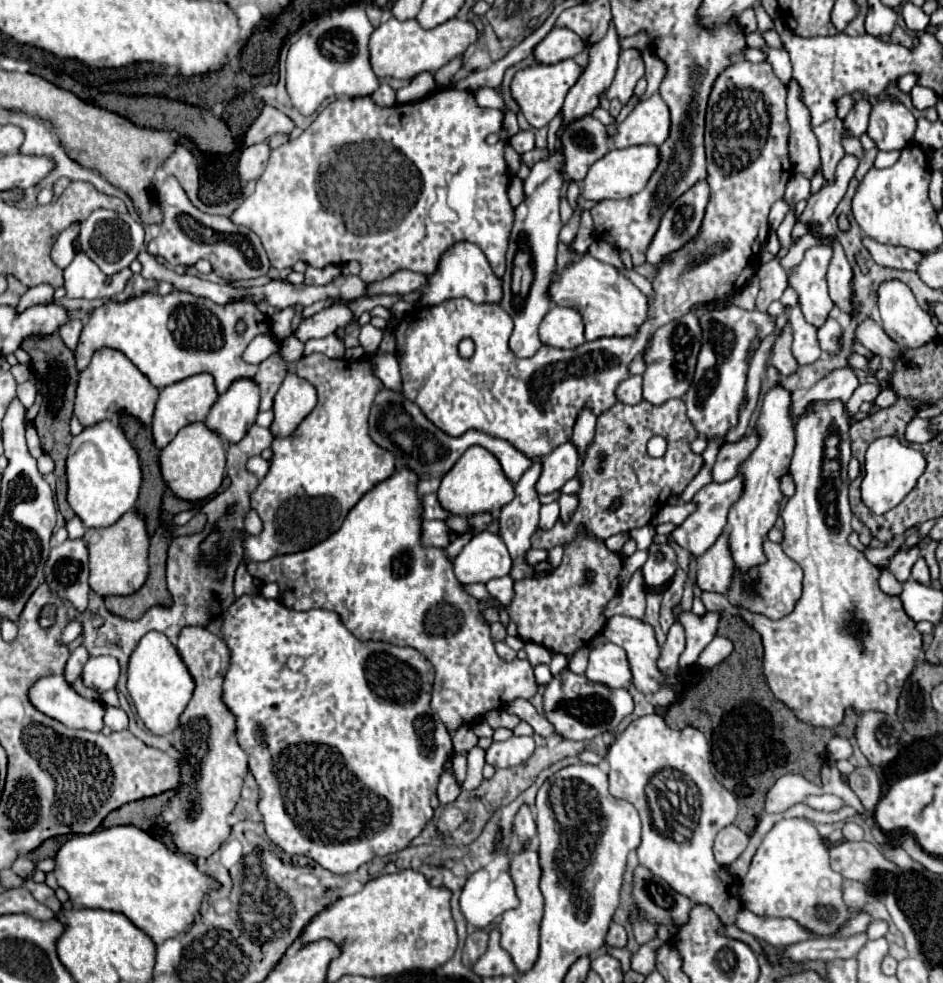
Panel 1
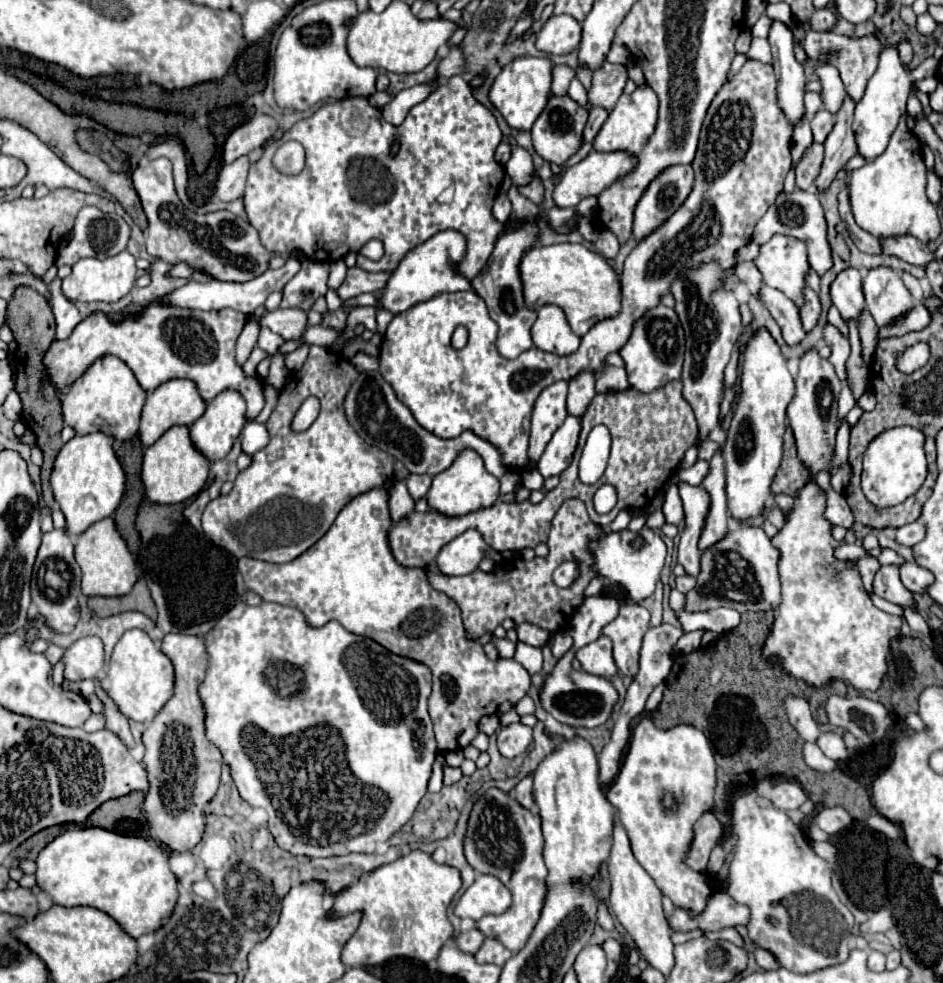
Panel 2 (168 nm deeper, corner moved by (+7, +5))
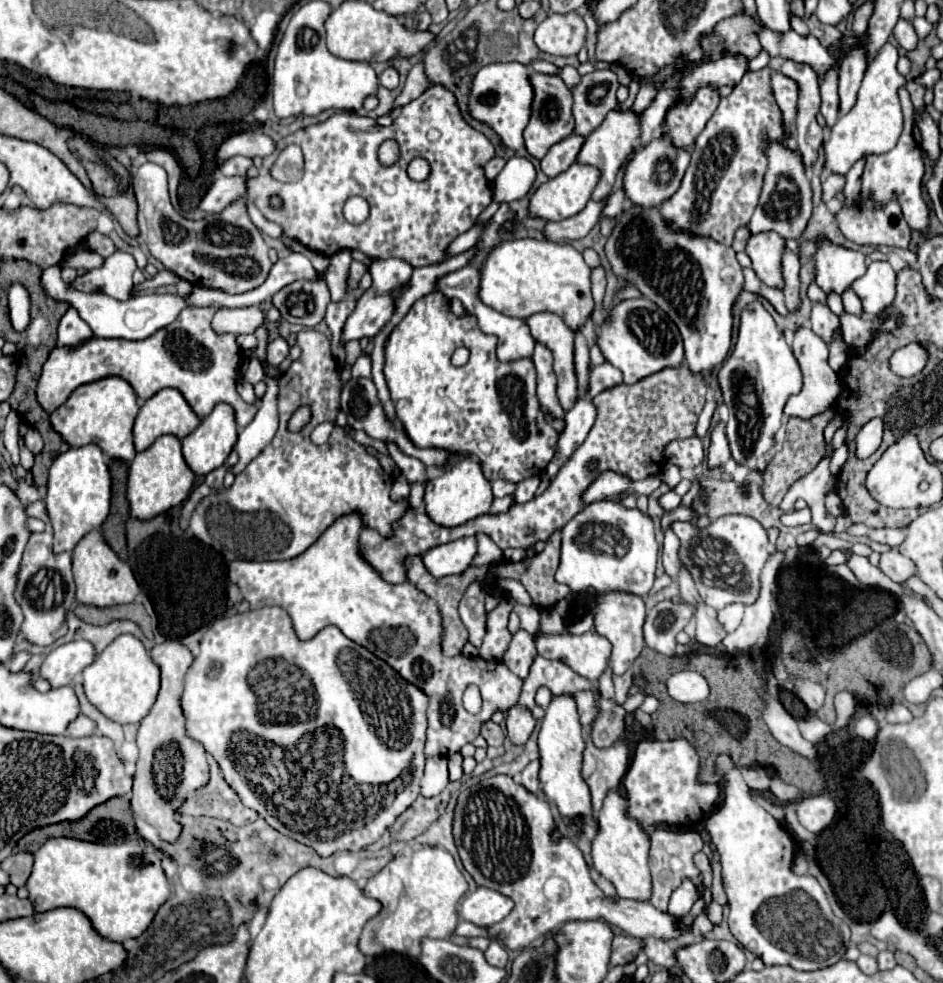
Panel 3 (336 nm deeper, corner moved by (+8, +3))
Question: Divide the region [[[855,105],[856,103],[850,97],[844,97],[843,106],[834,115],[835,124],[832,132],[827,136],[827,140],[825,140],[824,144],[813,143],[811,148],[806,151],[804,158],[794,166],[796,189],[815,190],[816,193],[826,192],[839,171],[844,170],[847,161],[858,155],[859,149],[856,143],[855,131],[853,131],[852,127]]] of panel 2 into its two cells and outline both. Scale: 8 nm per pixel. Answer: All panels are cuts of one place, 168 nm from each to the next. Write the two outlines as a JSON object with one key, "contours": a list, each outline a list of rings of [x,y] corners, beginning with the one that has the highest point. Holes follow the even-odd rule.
{"contours":[[[[844,97],[843,106],[834,115],[835,124],[824,142],[822,164],[814,181],[816,193],[826,192],[839,171],[844,170],[847,161],[859,153],[852,127],[855,105],[850,97]]],[[[813,143],[811,148],[808,148],[804,158],[794,166],[796,189],[813,190],[815,177],[819,175],[823,155],[824,144]]]]}

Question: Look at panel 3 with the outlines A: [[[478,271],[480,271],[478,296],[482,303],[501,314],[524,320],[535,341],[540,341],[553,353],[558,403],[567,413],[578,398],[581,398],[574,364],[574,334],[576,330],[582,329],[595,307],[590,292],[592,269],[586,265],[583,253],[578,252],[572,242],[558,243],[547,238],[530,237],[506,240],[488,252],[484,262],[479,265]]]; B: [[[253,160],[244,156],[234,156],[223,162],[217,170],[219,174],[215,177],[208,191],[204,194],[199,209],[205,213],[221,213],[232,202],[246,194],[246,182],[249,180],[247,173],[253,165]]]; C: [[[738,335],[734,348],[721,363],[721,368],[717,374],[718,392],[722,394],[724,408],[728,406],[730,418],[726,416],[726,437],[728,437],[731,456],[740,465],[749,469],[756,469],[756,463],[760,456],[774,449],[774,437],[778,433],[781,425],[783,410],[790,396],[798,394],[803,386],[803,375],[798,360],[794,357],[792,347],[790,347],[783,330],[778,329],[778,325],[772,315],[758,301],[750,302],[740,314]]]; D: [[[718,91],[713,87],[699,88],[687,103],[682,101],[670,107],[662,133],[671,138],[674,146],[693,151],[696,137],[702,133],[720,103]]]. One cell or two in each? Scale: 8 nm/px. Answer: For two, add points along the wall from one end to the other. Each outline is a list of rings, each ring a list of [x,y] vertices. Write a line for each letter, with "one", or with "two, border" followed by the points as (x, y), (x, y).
A: two, border (524, 320), (533, 313), (549, 311), (555, 313), (574, 331)
B: two, border (219, 174), (227, 176), (239, 175), (245, 182)
C: one
D: one

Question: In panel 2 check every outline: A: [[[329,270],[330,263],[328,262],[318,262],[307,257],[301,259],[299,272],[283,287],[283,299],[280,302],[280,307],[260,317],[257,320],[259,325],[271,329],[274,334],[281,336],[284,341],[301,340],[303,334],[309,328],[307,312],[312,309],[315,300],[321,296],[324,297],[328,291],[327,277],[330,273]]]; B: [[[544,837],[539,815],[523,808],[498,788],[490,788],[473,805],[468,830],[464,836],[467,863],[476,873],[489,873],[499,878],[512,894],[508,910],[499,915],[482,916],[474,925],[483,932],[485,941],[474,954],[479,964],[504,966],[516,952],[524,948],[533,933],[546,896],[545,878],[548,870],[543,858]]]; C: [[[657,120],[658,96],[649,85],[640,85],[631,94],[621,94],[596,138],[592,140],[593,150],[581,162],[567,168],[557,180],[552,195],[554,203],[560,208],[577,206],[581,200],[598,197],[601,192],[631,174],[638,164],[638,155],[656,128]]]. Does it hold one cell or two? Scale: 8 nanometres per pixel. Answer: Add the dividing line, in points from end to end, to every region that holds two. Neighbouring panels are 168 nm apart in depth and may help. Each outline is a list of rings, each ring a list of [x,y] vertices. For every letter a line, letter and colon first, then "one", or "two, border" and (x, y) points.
A: two, border (280, 307), (300, 307), (307, 311)
B: two, border (485, 937), (495, 937), (513, 954)
C: two, border (593, 149), (599, 151), (624, 149), (637, 155)

